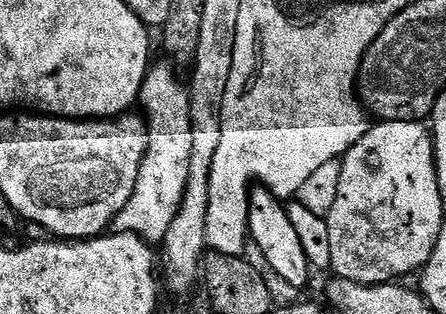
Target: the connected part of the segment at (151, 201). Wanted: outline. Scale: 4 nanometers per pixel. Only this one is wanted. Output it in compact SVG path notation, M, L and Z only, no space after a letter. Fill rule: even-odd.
M158 63L148 70L141 96L141 111L147 124L147 152L141 161L141 173L137 173L133 197L129 197L129 205L117 213L113 224L116 232L139 235L152 245L162 244L177 209L181 209L185 185L189 181L189 149L193 149L188 88L184 80L182 83L175 76L174 66Z

